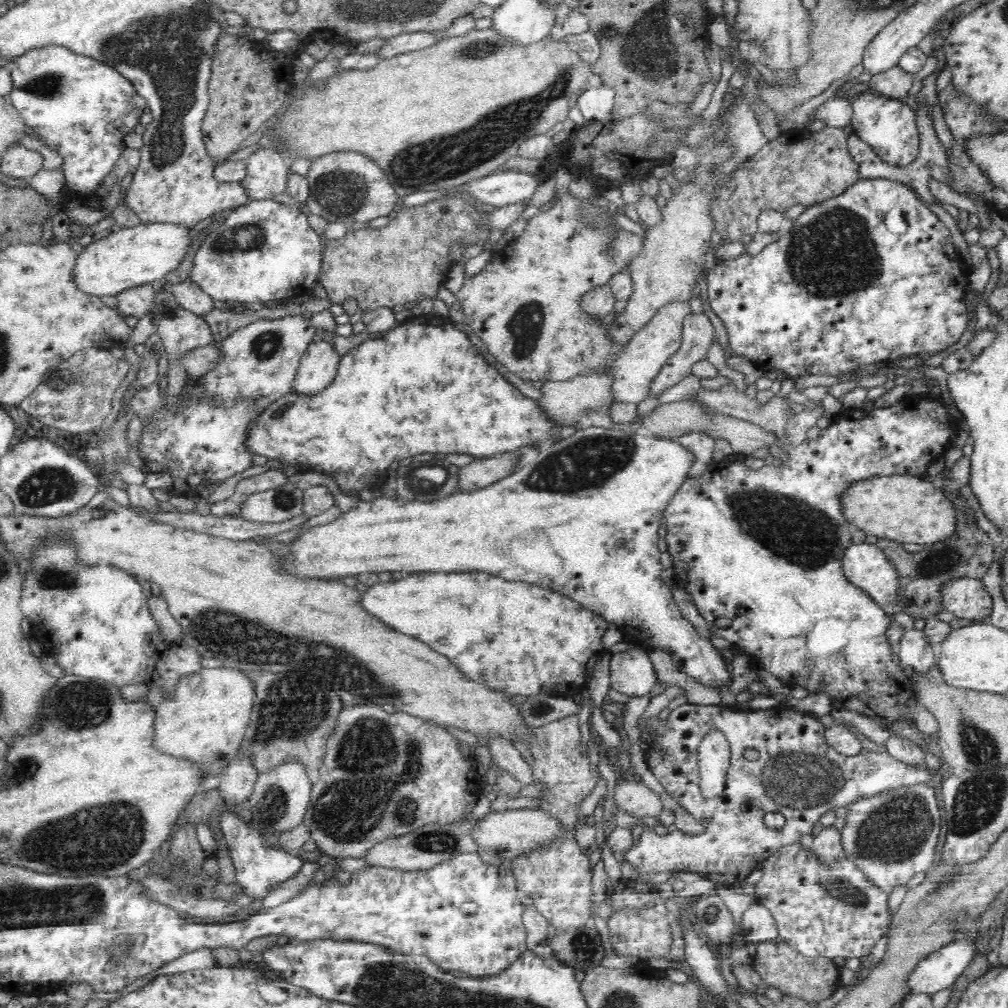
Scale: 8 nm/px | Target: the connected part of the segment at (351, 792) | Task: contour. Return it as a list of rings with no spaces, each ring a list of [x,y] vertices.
[[[377,704],[345,705],[339,714],[334,732],[328,737],[328,748],[322,766],[319,768],[318,780],[311,788],[309,806],[303,820],[303,824],[308,827],[310,839],[314,840],[318,849],[325,852],[329,857],[338,859],[344,857],[363,858],[372,846],[388,840],[389,837],[402,836],[402,834],[422,828],[426,824],[446,825],[455,823],[464,814],[467,805],[475,799],[478,785],[475,762],[467,760],[466,756],[462,756],[462,753],[458,750],[457,742],[458,740],[444,726],[437,725],[430,719],[402,711],[388,714],[382,709],[382,705]]]

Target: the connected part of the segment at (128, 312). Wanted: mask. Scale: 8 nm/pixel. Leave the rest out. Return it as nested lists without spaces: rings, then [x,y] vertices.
[[[152,283],[123,290],[116,295],[119,310],[124,316],[136,316],[142,319],[151,312],[152,306],[156,304],[156,294]]]

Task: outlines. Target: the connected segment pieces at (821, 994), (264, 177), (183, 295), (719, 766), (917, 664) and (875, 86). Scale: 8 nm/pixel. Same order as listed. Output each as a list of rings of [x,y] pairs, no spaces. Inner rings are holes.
[[[782,940],[758,943],[755,957],[751,961],[756,972],[761,976],[763,984],[778,988],[783,995],[800,996],[811,1003],[817,1003],[832,996],[842,984],[840,981],[841,962],[823,957],[809,959],[796,953],[792,947]]]
[[[274,147],[256,150],[247,161],[247,175],[242,180],[248,201],[272,199],[286,192],[290,162]]]
[[[190,278],[171,286],[170,293],[173,295],[173,302],[184,310],[196,313],[198,317],[205,316],[214,308],[215,300]]]
[[[719,730],[710,731],[701,740],[697,757],[702,795],[710,798],[722,794],[730,768],[729,740]]]
[[[913,627],[905,632],[897,650],[902,664],[911,666],[914,671],[925,673],[937,660],[935,647],[928,641],[924,629]]]
[[[899,65],[893,66],[884,72],[873,74],[869,81],[870,90],[884,97],[906,99],[908,92],[912,90],[914,75]]]

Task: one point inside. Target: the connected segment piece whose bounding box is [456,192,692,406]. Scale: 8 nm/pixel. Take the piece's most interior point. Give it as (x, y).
(524, 307)

